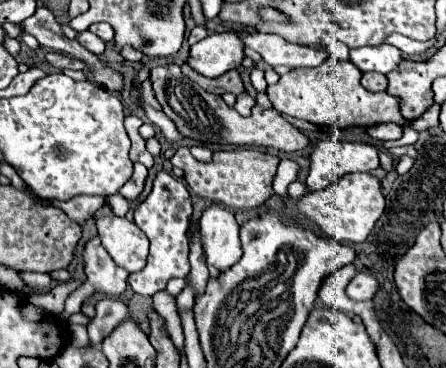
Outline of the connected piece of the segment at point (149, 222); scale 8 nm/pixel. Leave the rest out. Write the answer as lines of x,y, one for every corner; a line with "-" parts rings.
158,172
154,178
154,188
150,196
136,208
134,222
136,226
148,236
150,240
150,254
144,270
130,274
128,282
136,294
142,296
154,296
156,292
166,288
166,282
170,278
186,278
190,264
188,264
188,220
192,214
190,194
186,186
170,176
168,172

